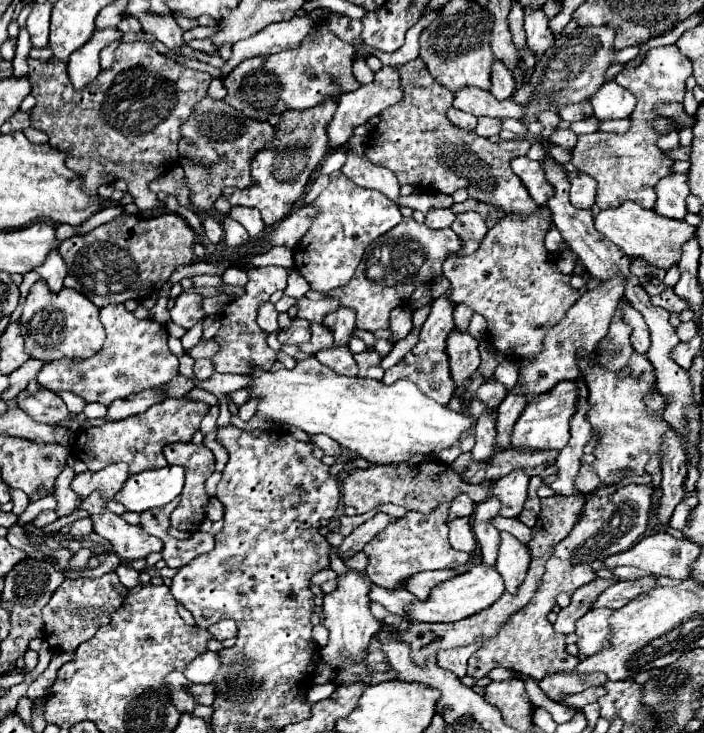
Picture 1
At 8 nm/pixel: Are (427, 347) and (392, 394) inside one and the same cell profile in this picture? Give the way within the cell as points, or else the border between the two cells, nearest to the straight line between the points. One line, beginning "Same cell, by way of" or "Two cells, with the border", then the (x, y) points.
Two cells, with the border (393, 383), (405, 379), (413, 381), (413, 383), (419, 386), (424, 395), (447, 406)

